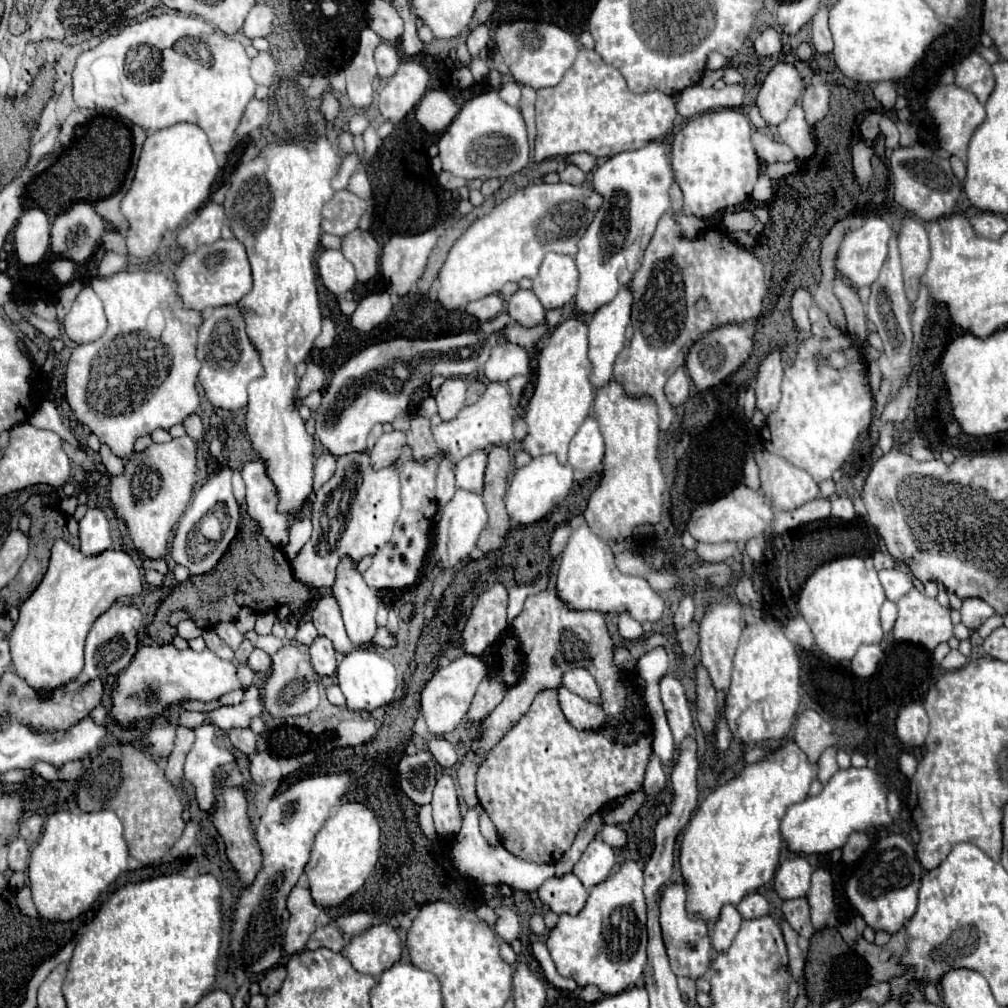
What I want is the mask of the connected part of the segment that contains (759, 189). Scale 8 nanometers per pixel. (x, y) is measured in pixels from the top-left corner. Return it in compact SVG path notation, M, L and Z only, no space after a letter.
M761 175L761 179L759 179L759 183L755 185L755 191L753 191L753 195L751 195L755 201L759 201L759 203L771 203L773 201L773 197L775 197L775 189L773 189L773 183L771 183L771 179L767 177L767 175Z

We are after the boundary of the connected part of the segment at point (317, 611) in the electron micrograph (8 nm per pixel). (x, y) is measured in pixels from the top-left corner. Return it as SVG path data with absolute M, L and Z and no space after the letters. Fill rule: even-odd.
M323 595L315 603L311 615L313 615L313 625L317 627L319 635L325 635L335 645L337 653L341 655L351 653L353 643L347 639L347 633L341 621L341 609L337 601L333 599L333 595Z

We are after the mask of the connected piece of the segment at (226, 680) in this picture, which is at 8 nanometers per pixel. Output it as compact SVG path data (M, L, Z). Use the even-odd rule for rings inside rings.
M173 645L139 647L127 669L123 669L123 673L119 673L117 677L109 717L113 725L129 729L139 723L153 721L155 717L163 715L169 707L175 707L183 701L195 699L201 703L209 703L237 687L239 679L235 665L231 661L219 659L209 649L195 653L193 649L179 651Z

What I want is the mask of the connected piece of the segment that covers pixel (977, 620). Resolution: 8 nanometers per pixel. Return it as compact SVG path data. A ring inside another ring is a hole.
M965 599L961 607L961 623L975 631L983 621L987 621L991 615L995 615L993 607L989 607L983 599Z

